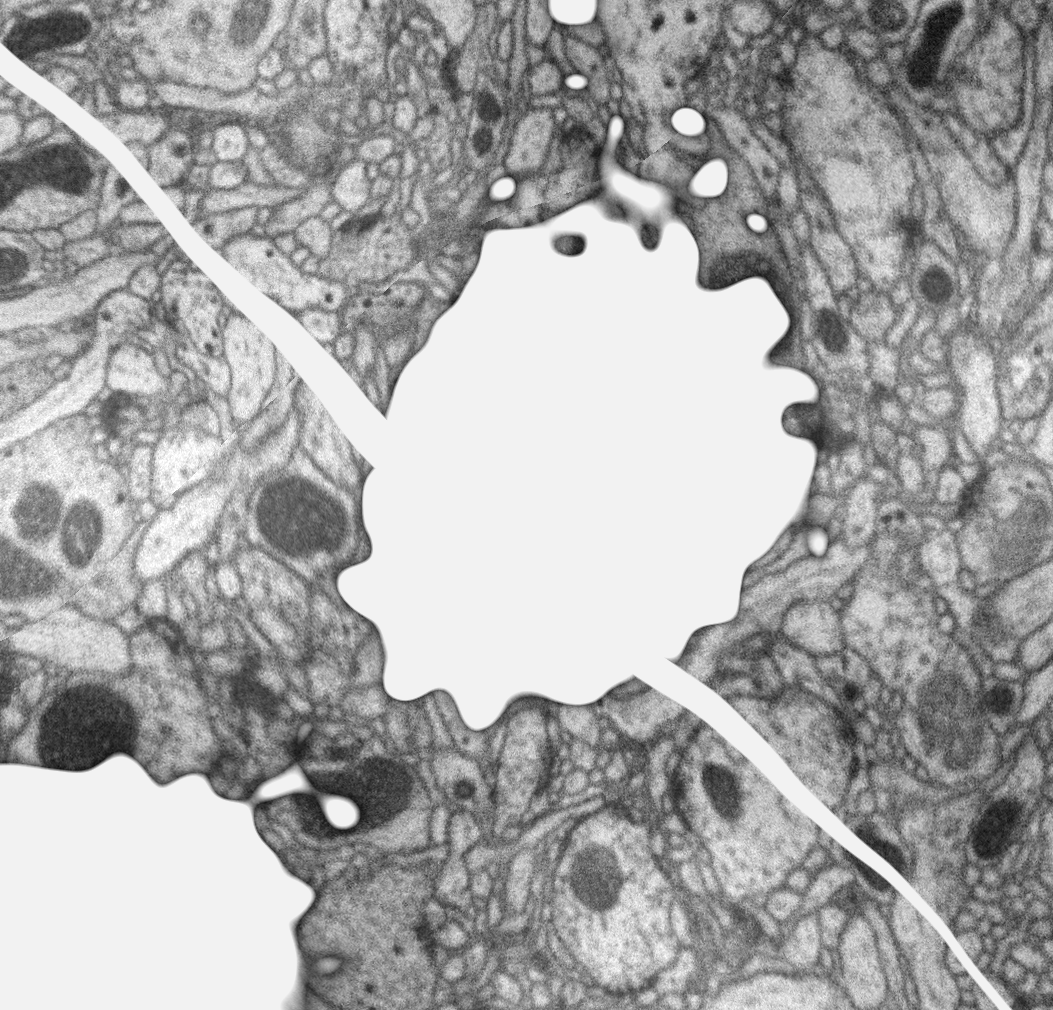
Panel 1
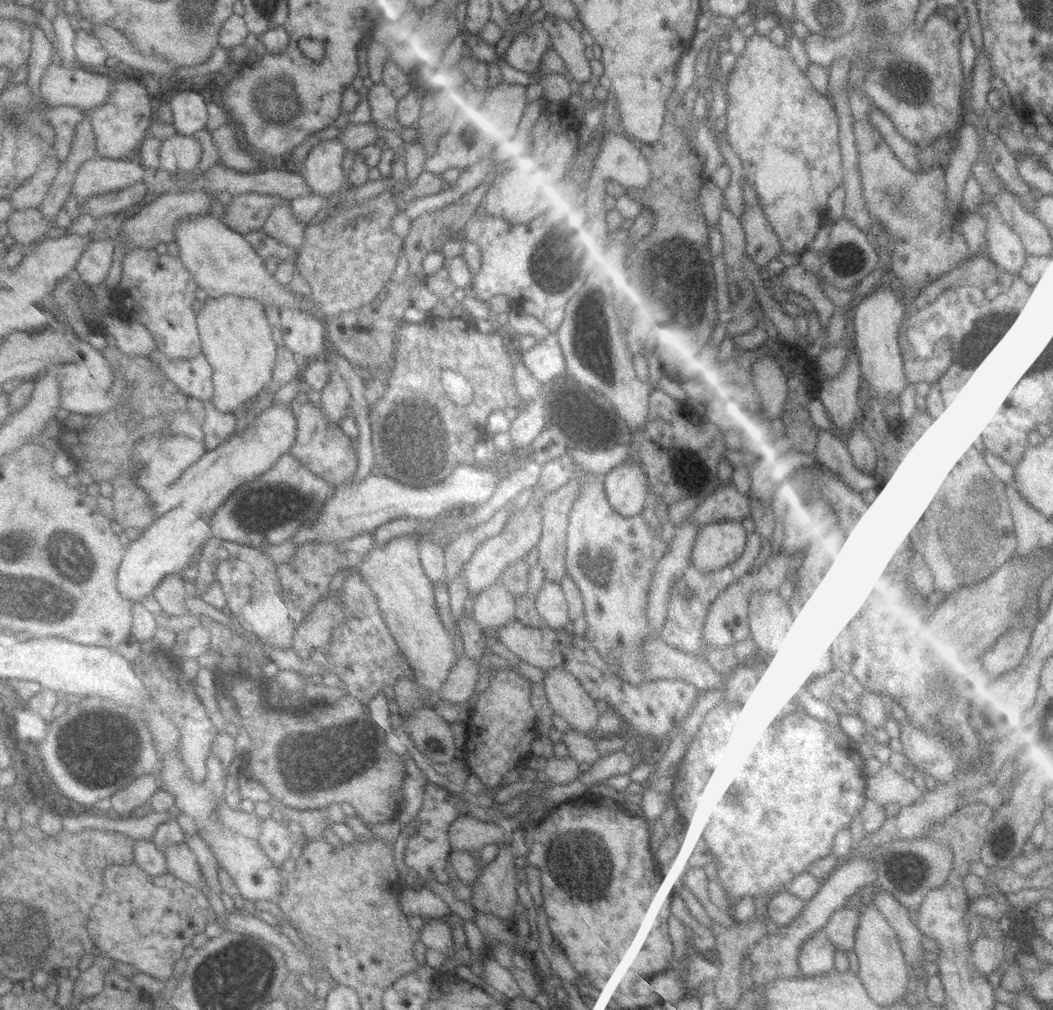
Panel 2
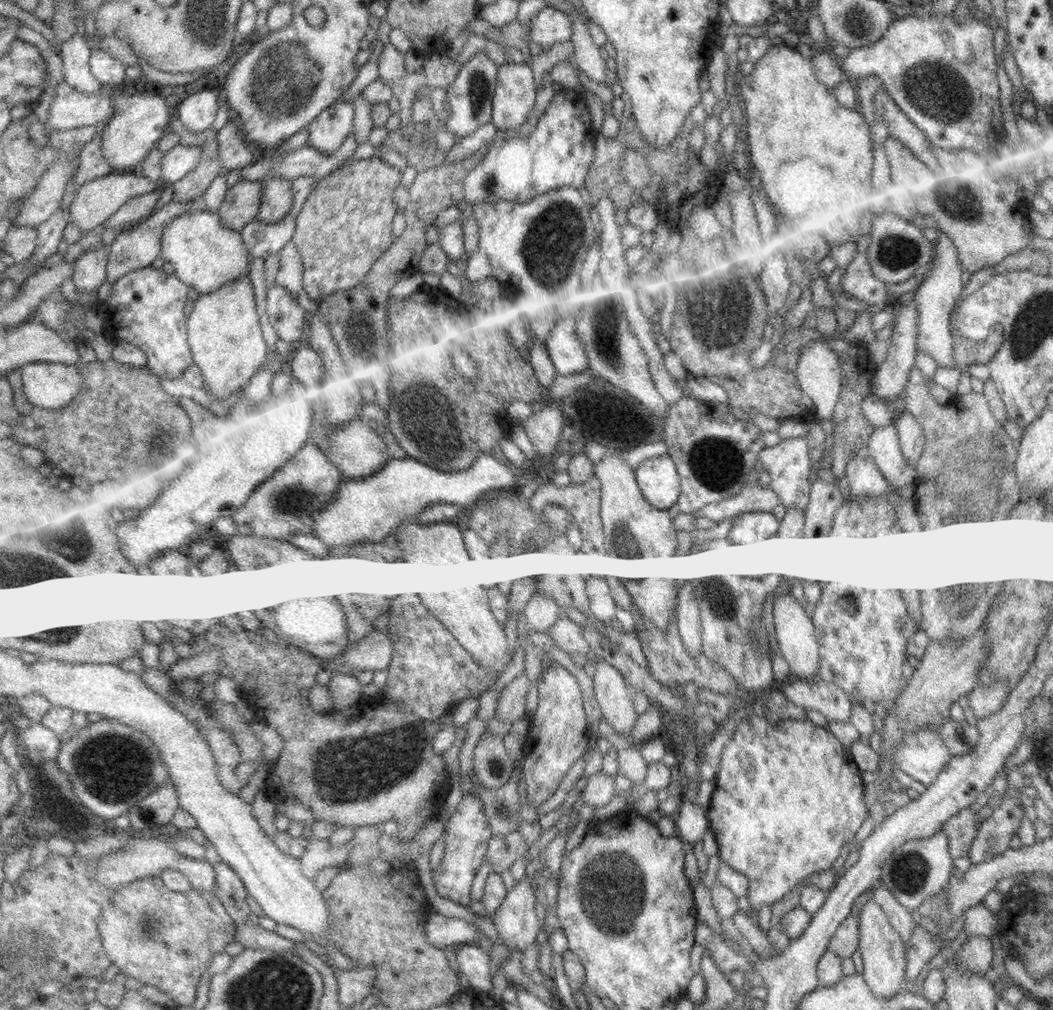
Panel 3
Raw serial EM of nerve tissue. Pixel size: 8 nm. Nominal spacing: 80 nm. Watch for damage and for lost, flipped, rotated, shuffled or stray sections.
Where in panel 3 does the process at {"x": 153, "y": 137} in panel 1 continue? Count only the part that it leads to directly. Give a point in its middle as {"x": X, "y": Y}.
{"x": 70, "y": 110}

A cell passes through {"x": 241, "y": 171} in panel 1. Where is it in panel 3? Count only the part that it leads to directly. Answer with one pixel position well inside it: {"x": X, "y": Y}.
{"x": 178, "y": 164}

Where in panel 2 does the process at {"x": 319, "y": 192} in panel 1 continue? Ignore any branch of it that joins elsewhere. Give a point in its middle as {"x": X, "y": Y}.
{"x": 248, "y": 212}

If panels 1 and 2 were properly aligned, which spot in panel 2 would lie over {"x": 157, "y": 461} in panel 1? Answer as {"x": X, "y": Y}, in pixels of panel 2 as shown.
{"x": 138, "y": 485}

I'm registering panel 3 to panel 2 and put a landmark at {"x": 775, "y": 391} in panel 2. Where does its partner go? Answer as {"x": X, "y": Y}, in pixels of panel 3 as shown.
{"x": 824, "y": 389}

